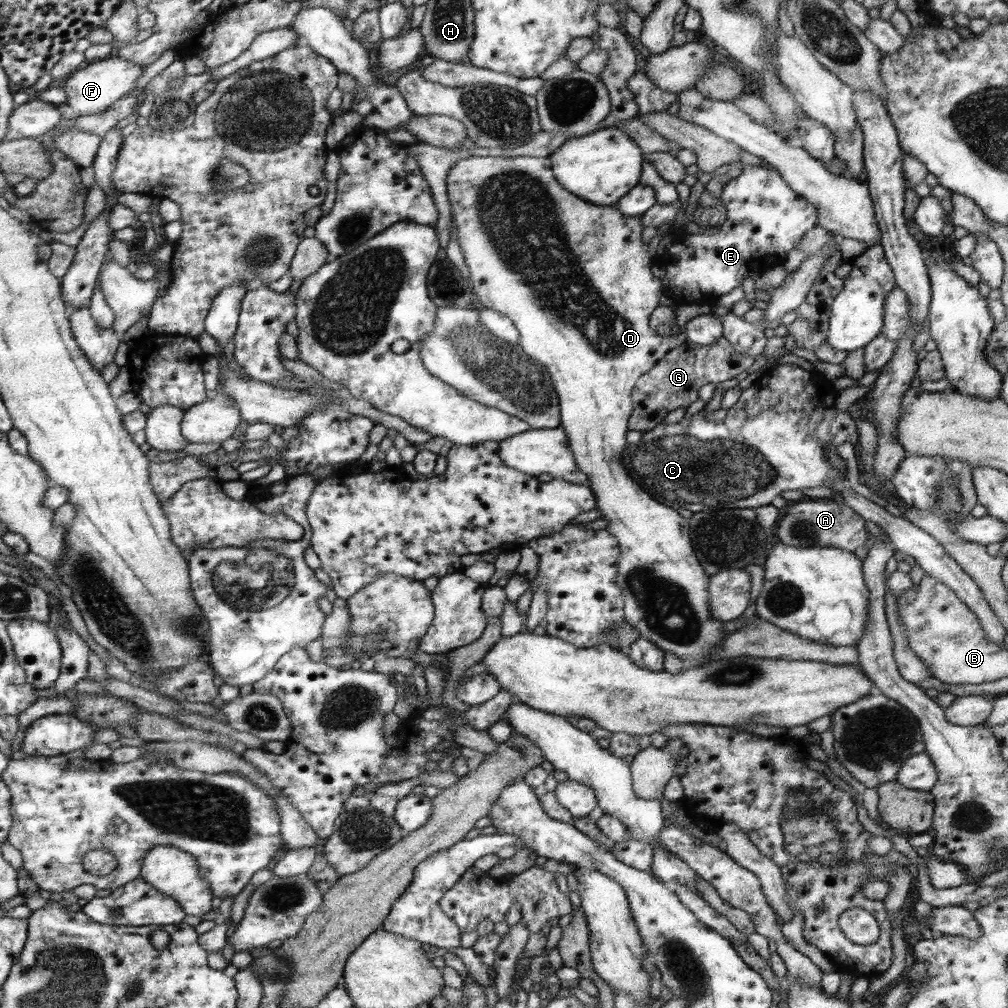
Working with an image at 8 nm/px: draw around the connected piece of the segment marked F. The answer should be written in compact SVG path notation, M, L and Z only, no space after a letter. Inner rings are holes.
M108 58L92 61L76 72L73 72L66 81L57 84L67 95L67 104L73 111L82 117L101 114L112 107L118 100L128 97L128 92L135 90L134 83L142 75L144 66L134 64L124 58Z

